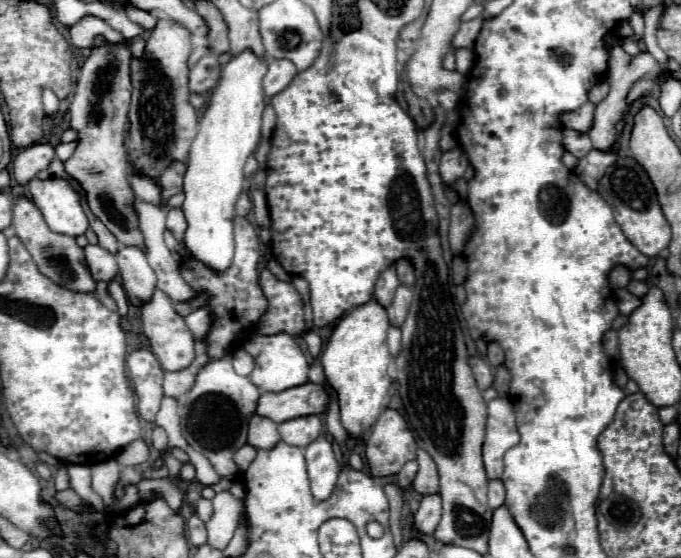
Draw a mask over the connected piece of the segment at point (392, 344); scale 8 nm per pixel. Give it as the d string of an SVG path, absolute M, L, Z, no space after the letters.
M395 326L389 328L389 334L387 334L387 346L389 346L391 354L397 356L399 348L401 348L401 330L399 330L399 328L395 328Z

